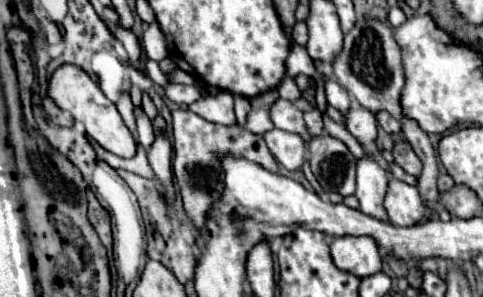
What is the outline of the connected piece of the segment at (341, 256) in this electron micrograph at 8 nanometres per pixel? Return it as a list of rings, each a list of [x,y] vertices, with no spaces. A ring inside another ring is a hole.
[[[337,236],[331,244],[331,256],[341,270],[359,278],[381,270],[379,246],[371,236]]]

